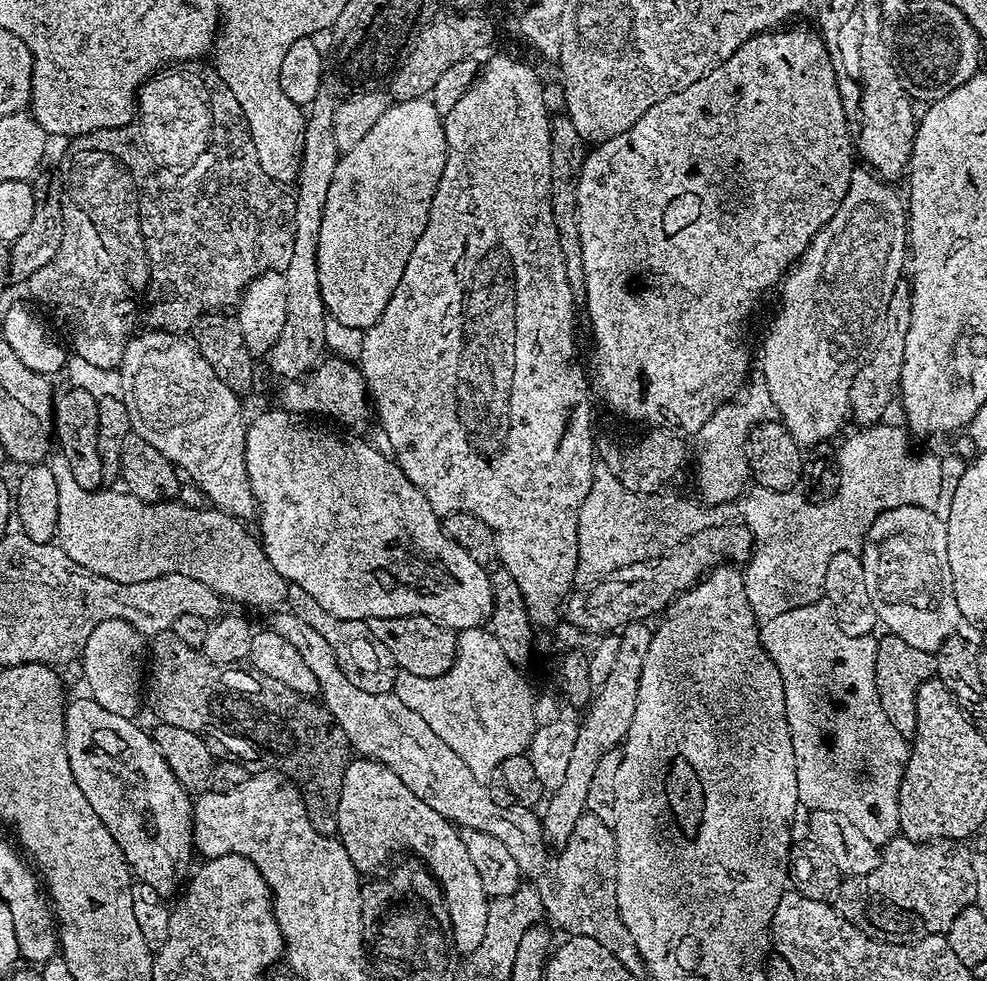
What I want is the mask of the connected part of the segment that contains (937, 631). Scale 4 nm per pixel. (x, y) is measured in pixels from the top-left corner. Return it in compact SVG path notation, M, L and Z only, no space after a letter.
M898 506L882 513L868 528L868 534L862 541L859 553L862 571L866 573L866 587L870 602L874 602L877 621L884 624L891 635L902 638L917 650L936 653L961 627L962 621L958 610L958 598L954 598L954 578L950 574L948 557L948 526L943 519L936 517L931 508L918 506Z

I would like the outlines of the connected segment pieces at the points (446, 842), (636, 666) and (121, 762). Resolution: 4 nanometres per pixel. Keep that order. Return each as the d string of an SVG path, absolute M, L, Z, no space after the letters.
M363 758L349 759L346 774L342 778L342 794L338 798L336 836L346 854L350 854L350 862L354 862L356 871L361 874L372 872L379 864L386 863L388 855L398 851L400 847L409 848L414 855L421 856L416 858L423 861L443 891L444 905L448 907L448 917L452 923L450 935L455 951L471 954L478 950L482 937L486 934L490 897L482 890L482 882L478 882L478 874L470 862L470 854L462 842L457 825L438 814L438 810L430 810L430 806L426 806L426 802L422 802L422 798L418 798L418 794L414 794L414 790L410 790L410 786L406 786L402 778L398 778L385 764Z
M644 622L626 625L619 633L618 655L614 661L606 682L593 695L588 707L583 709L578 720L578 738L574 742L574 750L566 770L566 778L562 786L551 793L548 800L548 813L543 813L542 827L545 837L560 836L566 838L572 833L576 820L585 813L586 794L590 790L590 781L594 778L594 770L598 762L602 762L602 754L614 748L620 748L628 736L630 722L634 720L634 706L638 694L638 678L642 676L642 666L646 662L646 650L650 650L653 629Z
M84 696L77 700L69 699L64 706L64 745L66 758L70 758L74 782L78 782L78 790L86 794L86 802L90 802L94 814L102 818L102 826L106 826L114 842L118 842L118 850L122 850L133 877L139 883L154 886L160 896L171 897L171 892L185 883L193 867L193 797L180 785L174 770L166 766L155 739L149 733L147 736L136 725L135 719L127 720L118 714L110 714L110 710L102 710L96 700Z

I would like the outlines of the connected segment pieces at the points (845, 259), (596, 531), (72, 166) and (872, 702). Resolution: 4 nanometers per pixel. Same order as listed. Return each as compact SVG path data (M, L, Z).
M857 167L850 178L846 198L842 198L834 218L830 218L830 222L818 230L810 246L784 277L779 289L780 309L764 336L760 364L764 367L764 384L772 399L775 415L801 446L831 441L831 436L843 426L844 419L849 419L849 380L880 338L885 304L888 304L893 280L896 280L897 269L900 269L904 248L903 216L900 210L902 196L892 188L895 187L889 181L880 179L867 167Z
M600 466L593 471L592 485L578 510L577 585L591 586L614 574L614 570L622 570L622 566L657 560L694 534L714 526L735 524L742 516L741 505L736 500L705 506L684 496L677 500L663 496L659 497L660 504L655 504L652 501L655 499L647 495L626 490L626 486L622 486L608 468Z
M122 126L94 130L67 141L68 149L60 160L64 205L60 249L26 281L29 294L52 312L68 335L71 351L94 366L111 369L119 365L124 344L138 326L180 334L206 312L239 305L244 286L253 276L286 270L294 245L293 197L284 193L283 183L262 170L252 148L244 148L240 160L228 160L228 156L212 159L200 168L200 180L192 176L181 188L164 188L156 180L148 180L149 159L140 156L140 148L132 140L136 140L136 130Z
M817 602L810 606L798 606L798 610L786 610L786 614L778 614L778 618L770 618L769 620L763 621L760 624L760 641L762 646L766 650L766 654L774 662L774 666L778 666L778 674L782 674L782 682L784 683L784 697L786 698L786 722L788 723L788 729L790 730L790 738L794 742L794 766L796 767L796 773L798 774L798 798L800 799L801 805L805 809L813 812L833 812L838 814L842 818L846 818L846 822L850 822L860 831L863 836L870 838L870 842L874 842L877 846L883 846L889 844L895 836L898 835L900 830L900 823L898 822L898 790L900 789L900 783L904 777L904 767L908 764L908 753L910 751L909 741L902 738L902 734L898 734L898 730L894 730L894 726L890 726L890 718L886 718L886 714L882 710L880 705L880 699L878 698L878 690L876 689L876 642L877 637L871 636L851 636L846 634L838 626L836 616L832 612L826 602Z

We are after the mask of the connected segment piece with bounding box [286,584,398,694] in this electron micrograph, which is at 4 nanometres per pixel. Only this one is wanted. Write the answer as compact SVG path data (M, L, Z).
M297 584L288 586L286 608L301 622L306 622L306 626L310 626L316 633L322 634L322 638L326 638L332 656L338 662L342 674L346 674L350 686L354 686L358 690L366 690L366 694L389 694L395 689L398 669L394 658L390 654L390 650L386 650L386 646L382 646L382 642L378 642L378 638L374 638L374 634L370 634L365 621L343 620L322 610L322 606L318 606L318 602L314 602L314 598L310 598L310 594L306 594L306 590L302 590L302 586Z

